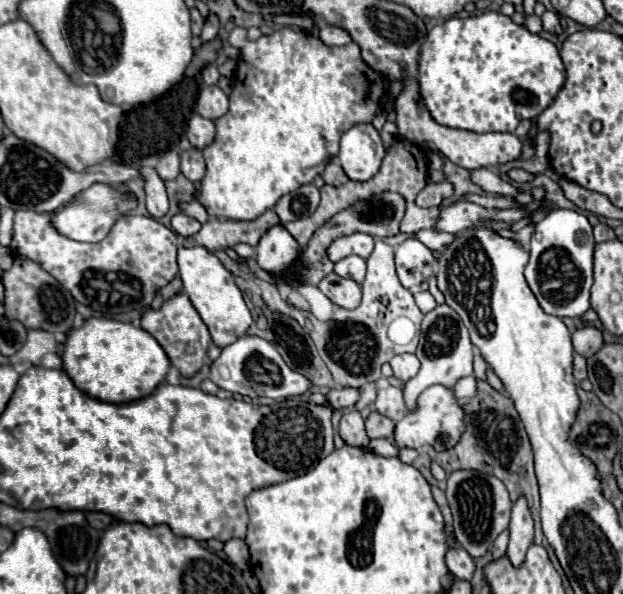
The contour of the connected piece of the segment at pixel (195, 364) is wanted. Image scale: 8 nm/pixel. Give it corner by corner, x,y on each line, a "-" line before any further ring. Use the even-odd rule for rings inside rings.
184,292
166,300
160,310
148,310
142,316
142,328
158,340
158,344
166,350
172,366
176,366
184,376
192,376
202,368
210,344
210,332

